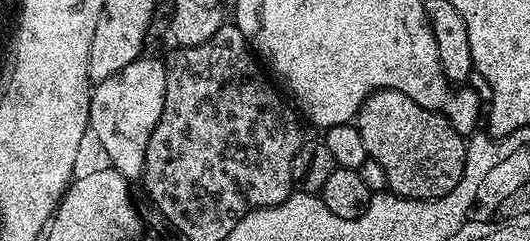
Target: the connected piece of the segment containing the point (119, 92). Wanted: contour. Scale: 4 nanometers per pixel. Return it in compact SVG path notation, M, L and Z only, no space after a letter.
M143 56L128 64L116 76L108 76L108 80L97 83L90 96L90 129L89 133L98 137L102 150L113 169L119 170L128 180L141 179L144 168L144 156L148 152L148 140L160 120L160 112L164 112L164 92L166 91L166 67L161 61Z

